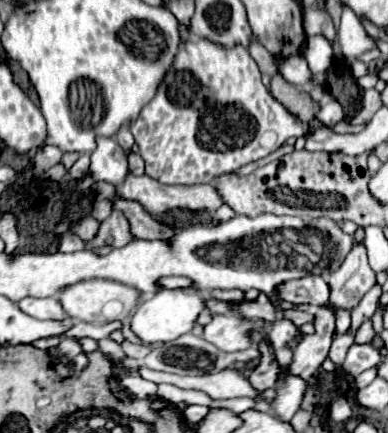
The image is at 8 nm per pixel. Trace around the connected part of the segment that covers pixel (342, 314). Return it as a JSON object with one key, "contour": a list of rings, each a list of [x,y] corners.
{"contour":[[[335,309],[335,321],[337,333],[347,331],[351,324],[351,311],[343,311],[343,309]]]}

